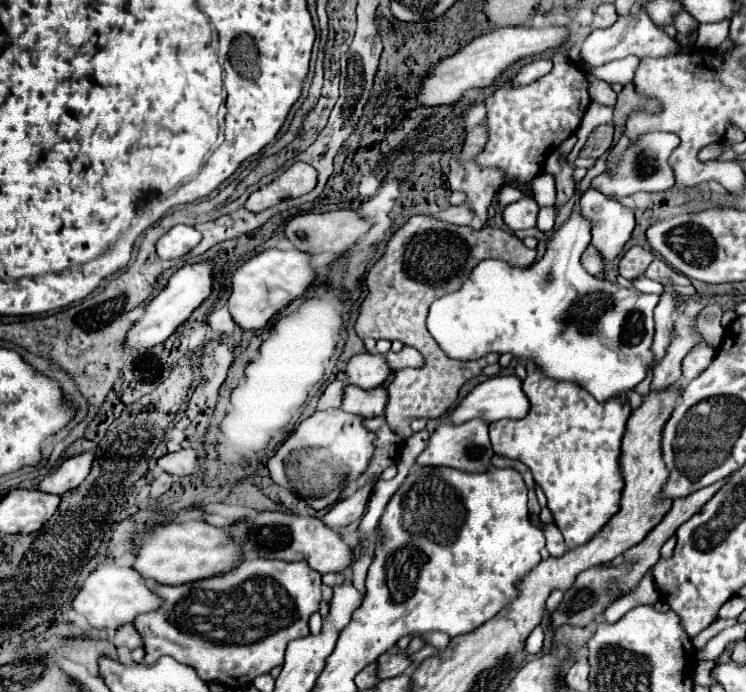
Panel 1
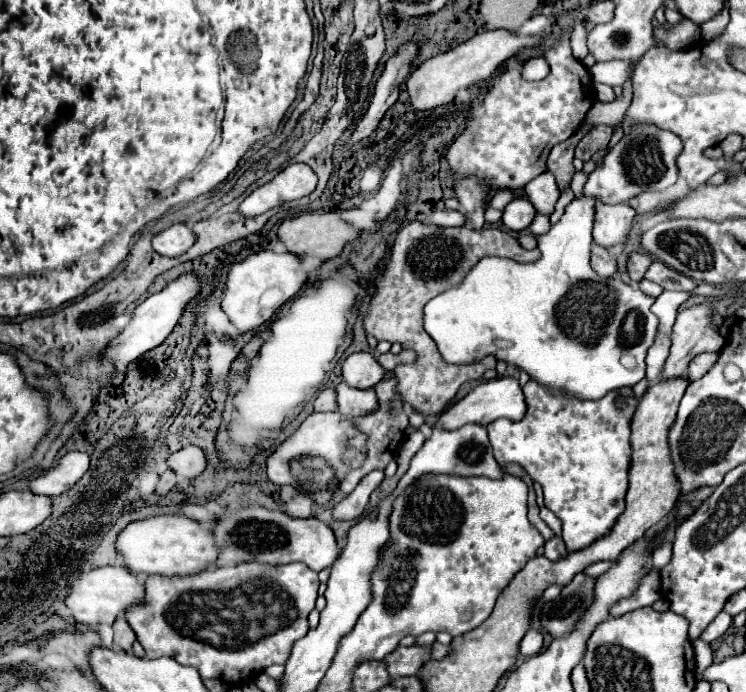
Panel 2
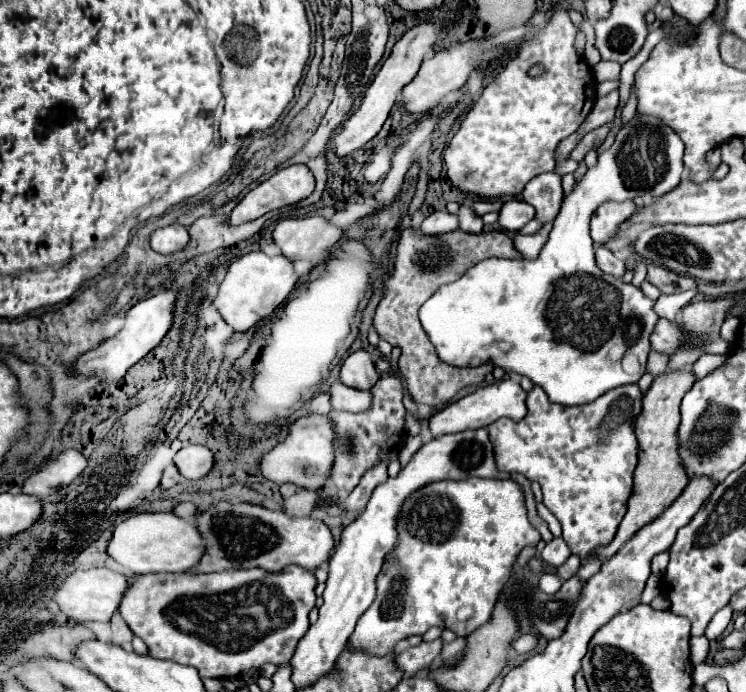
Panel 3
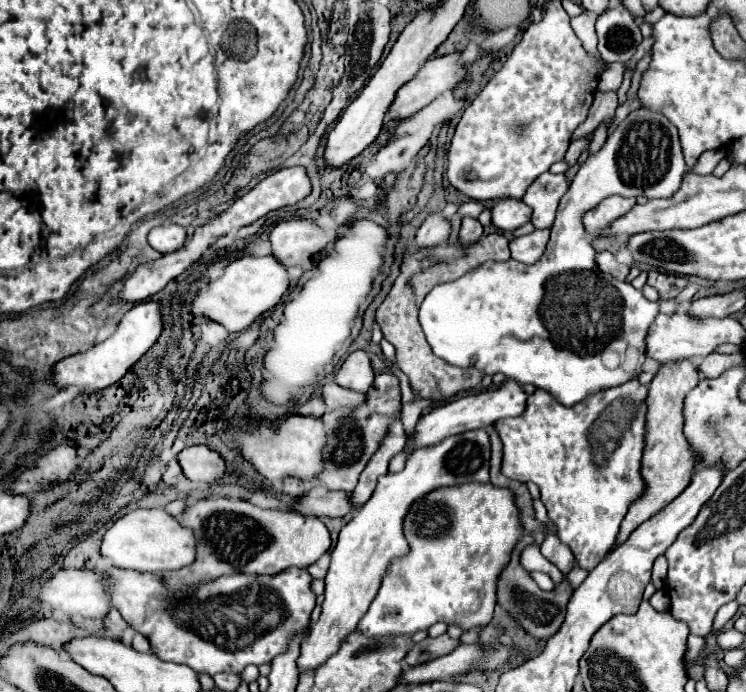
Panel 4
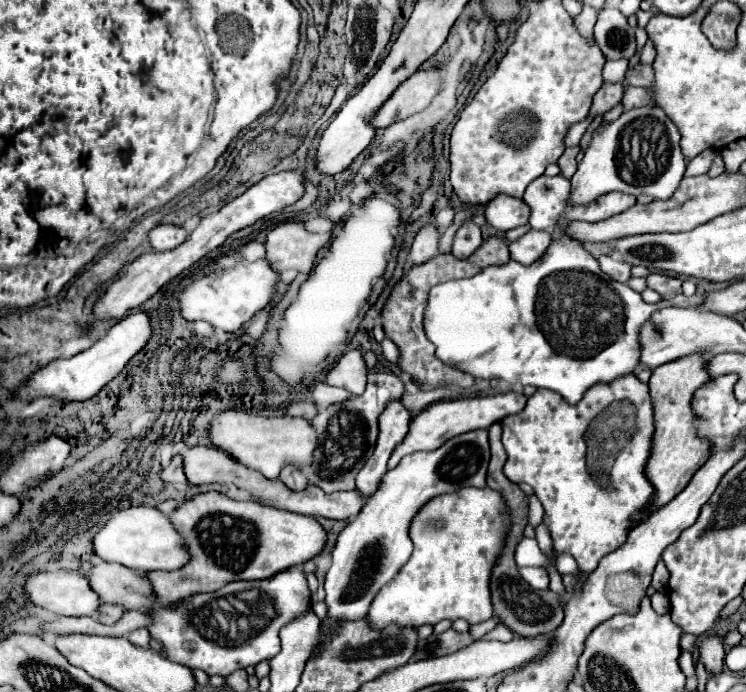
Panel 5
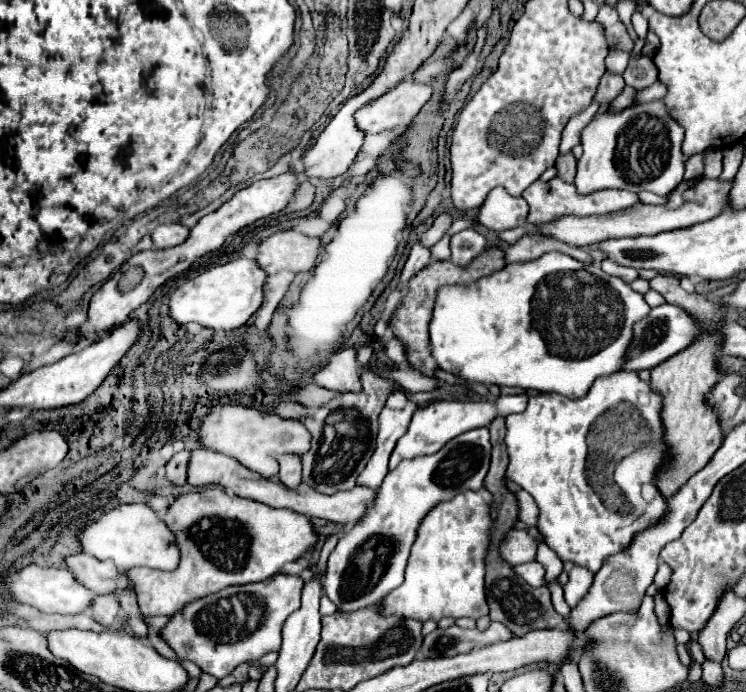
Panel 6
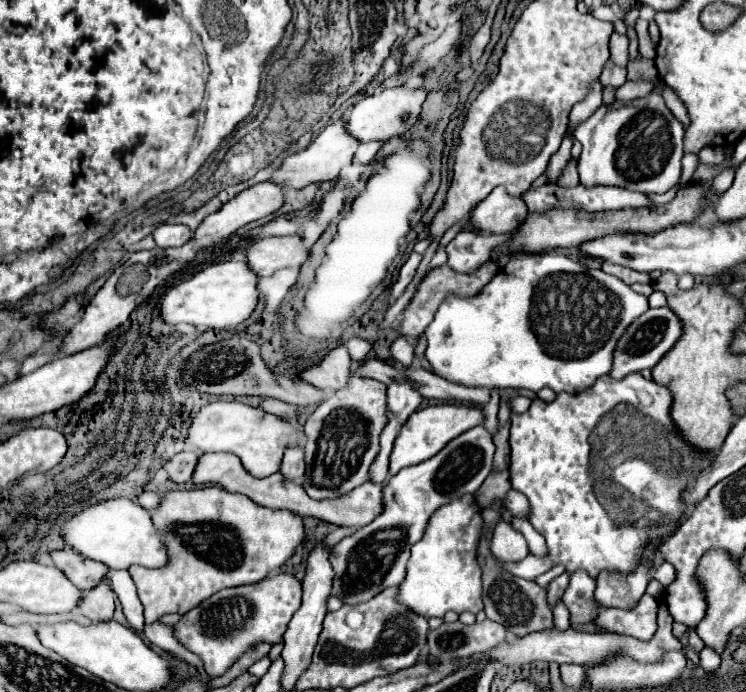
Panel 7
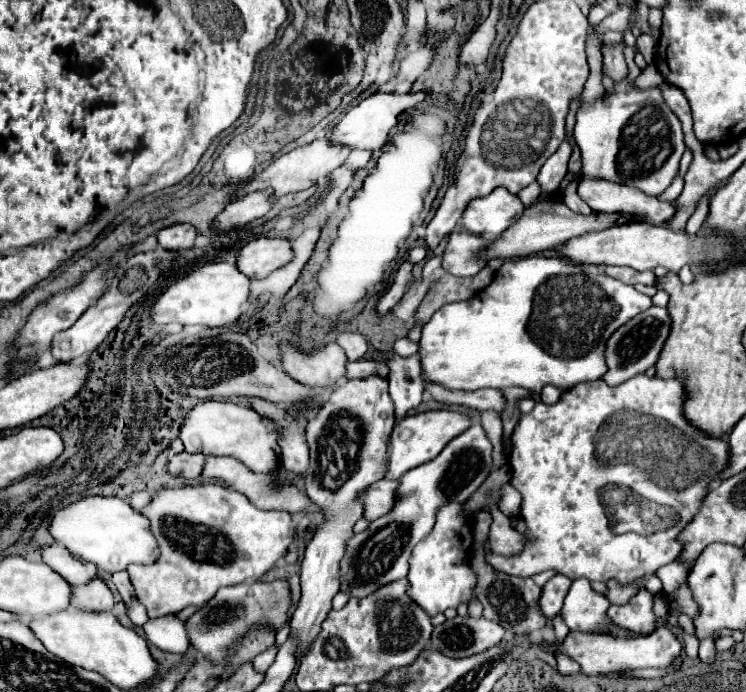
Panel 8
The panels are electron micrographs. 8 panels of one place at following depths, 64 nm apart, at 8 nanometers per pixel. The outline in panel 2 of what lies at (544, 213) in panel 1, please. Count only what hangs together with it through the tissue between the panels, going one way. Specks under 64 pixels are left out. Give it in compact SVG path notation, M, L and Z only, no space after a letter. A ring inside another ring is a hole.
M536 214L532 224L528 227L534 235L545 234L550 230L550 228L550 217L542 214Z

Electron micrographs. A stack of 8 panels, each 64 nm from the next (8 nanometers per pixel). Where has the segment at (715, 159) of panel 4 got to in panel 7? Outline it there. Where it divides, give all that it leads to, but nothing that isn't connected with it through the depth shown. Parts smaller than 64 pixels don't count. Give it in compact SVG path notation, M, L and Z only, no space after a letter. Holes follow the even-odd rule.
M684 154L684 158L682 158L682 182L690 182L696 168L698 168L698 156L696 154Z

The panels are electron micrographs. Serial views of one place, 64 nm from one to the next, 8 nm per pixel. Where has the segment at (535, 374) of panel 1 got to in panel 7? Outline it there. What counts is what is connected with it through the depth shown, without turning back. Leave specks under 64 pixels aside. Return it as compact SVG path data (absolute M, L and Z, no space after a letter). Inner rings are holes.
M604 374L596 380L596 384L584 392L578 392L578 394L566 394L566 392L560 392L556 394L556 398L552 402L544 402L540 398L534 398L530 408L524 412L524 414L512 414L510 416L510 482L514 486L514 490L522 492L522 494L528 494L528 500L530 500L530 522L532 526L546 538L546 546L548 546L548 556L544 558L538 558L534 554L526 556L522 562L512 562L512 564L502 564L502 568L508 568L508 572L512 572L514 576L520 576L524 580L536 580L540 574L544 574L548 568L552 568L552 564L564 564L566 566L566 572L576 572L576 570L586 570L590 576L596 576L600 574L602 570L618 570L618 572L628 572L630 568L634 568L638 562L640 562L640 556L644 552L644 544L646 540L650 538L656 538L656 536L668 536L676 530L676 524L678 524L678 518L688 512L686 504L680 500L682 498L682 492L684 488L688 486L688 482L702 470L710 464L710 460L714 460L716 454L700 454L696 452L692 446L688 446L680 436L678 432L674 430L674 424L670 420L670 406L672 406L672 396L670 392L664 388L664 386L656 386L654 380L646 380L642 378L642 374L630 374L630 376L624 376L620 380L614 380L610 374ZM590 434L594 434L592 438L592 444L594 444L594 452L598 452L598 456L594 454L592 462L594 462L594 474L592 474L592 468L590 468Z

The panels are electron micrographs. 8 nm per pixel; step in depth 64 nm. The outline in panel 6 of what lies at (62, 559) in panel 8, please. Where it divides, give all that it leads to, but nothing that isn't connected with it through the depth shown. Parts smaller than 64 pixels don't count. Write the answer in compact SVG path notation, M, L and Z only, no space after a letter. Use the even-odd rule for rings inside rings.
M76 554L66 558L66 568L94 594L114 594L134 592L134 584L128 578L128 572L118 570L112 562L96 560L88 554Z

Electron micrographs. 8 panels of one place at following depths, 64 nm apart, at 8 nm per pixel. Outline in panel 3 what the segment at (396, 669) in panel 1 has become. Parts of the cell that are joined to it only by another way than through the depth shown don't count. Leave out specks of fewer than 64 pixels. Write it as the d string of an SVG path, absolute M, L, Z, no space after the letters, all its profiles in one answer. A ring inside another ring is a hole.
M440 638L434 642L420 642L418 646L410 646L398 652L394 662L406 676L414 676L416 672L426 670L434 662L434 658L440 654L440 650L442 650Z

